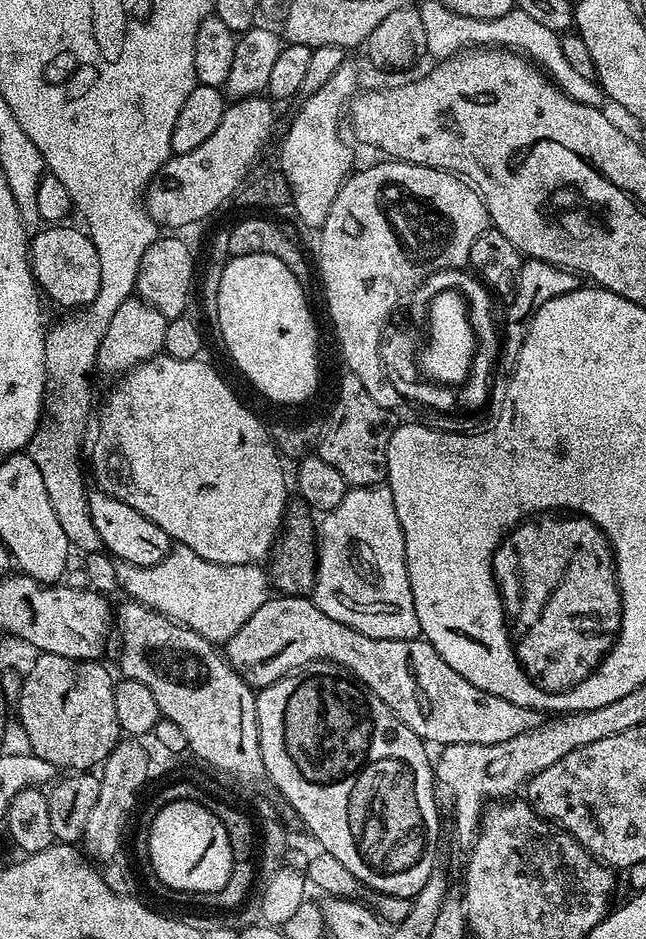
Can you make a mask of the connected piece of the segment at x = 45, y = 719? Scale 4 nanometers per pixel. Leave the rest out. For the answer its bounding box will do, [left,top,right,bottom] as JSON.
[18,652,122,770]

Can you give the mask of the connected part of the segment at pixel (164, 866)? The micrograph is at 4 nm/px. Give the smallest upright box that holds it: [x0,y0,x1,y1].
[148,798,234,894]

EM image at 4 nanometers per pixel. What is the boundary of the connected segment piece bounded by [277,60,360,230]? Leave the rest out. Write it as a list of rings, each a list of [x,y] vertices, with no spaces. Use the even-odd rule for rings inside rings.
[[[346,60],[326,80],[325,86],[320,86],[314,94],[303,99],[304,104],[293,118],[280,146],[277,165],[291,186],[292,210],[312,230],[318,230],[325,224],[338,190],[355,167],[354,154],[340,136],[340,120],[343,110],[345,113],[359,88],[358,70],[352,60]]]

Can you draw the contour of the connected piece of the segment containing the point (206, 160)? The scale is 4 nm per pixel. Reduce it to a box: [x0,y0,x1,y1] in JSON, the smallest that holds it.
[142,95,276,230]

